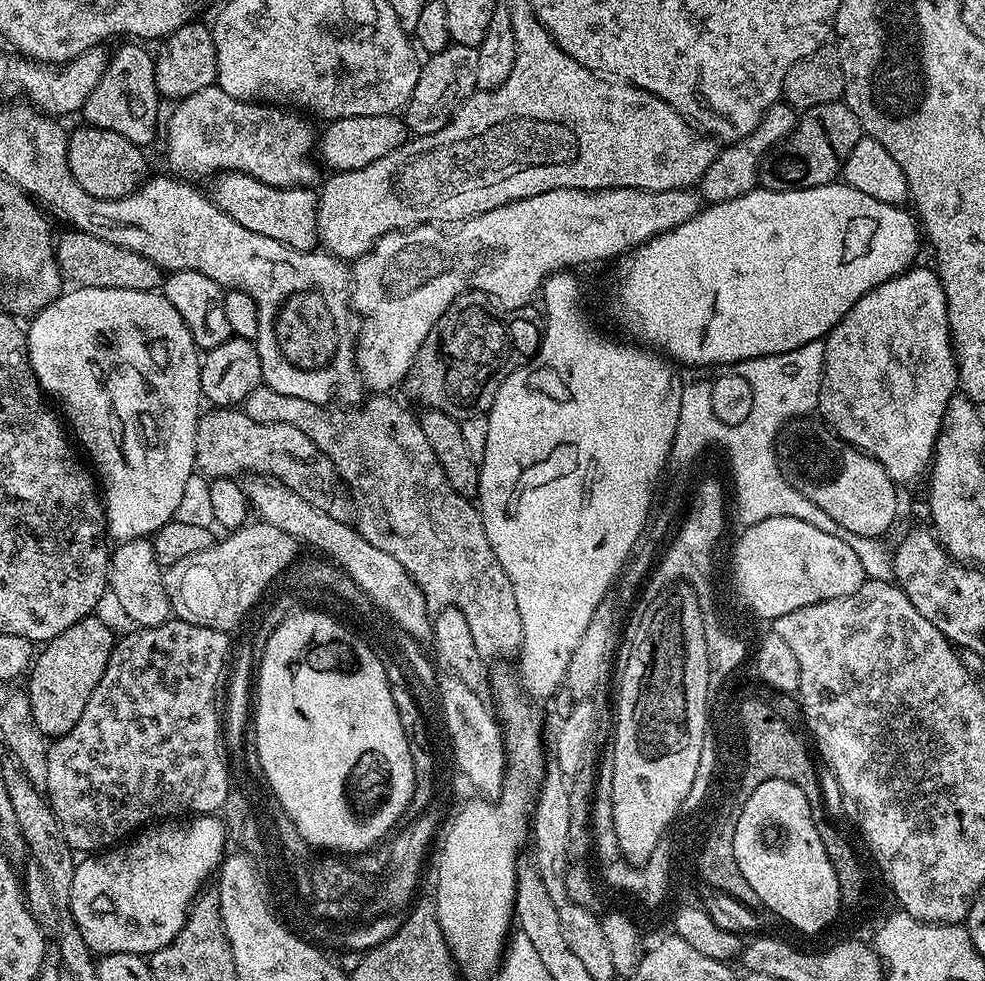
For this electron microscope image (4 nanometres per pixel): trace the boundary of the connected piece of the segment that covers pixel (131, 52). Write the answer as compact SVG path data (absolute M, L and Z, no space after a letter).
M124 42L111 57L107 70L102 74L102 82L94 86L94 94L84 101L82 116L94 128L114 130L130 142L141 146L156 136L156 119L160 116L162 97L156 90L156 61L153 53L147 52L140 42Z

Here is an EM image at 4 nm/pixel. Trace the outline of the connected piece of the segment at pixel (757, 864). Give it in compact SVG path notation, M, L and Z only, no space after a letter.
M767 780L762 782L750 795L750 798L746 800L746 804L742 806L742 812L738 817L737 829L734 830L734 858L738 862L740 876L746 878L746 882L750 882L750 890L756 896L757 901L761 905L765 904L778 919L785 920L790 927L797 928L800 932L820 932L823 928L830 927L835 922L836 915L842 912L840 891L838 890L838 874L834 874L834 866L826 854L825 847L822 846L821 839L818 838L818 832L811 817L810 802L806 800L802 790L793 781Z

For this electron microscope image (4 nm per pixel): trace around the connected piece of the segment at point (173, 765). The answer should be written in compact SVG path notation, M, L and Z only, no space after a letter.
M175 618L157 628L132 630L129 636L117 639L106 674L94 686L82 718L74 730L55 737L48 746L46 799L73 853L107 850L119 845L127 832L135 833L149 822L221 811L228 781L224 777L225 761L220 760L218 751L222 712L216 709L216 695L222 692L229 647L229 633Z

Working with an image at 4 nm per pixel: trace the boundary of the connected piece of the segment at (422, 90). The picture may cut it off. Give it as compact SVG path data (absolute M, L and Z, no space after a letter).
M449 43L440 52L433 52L420 65L418 86L402 109L402 119L409 133L429 136L446 126L452 113L477 91L478 54L476 49L461 44Z

